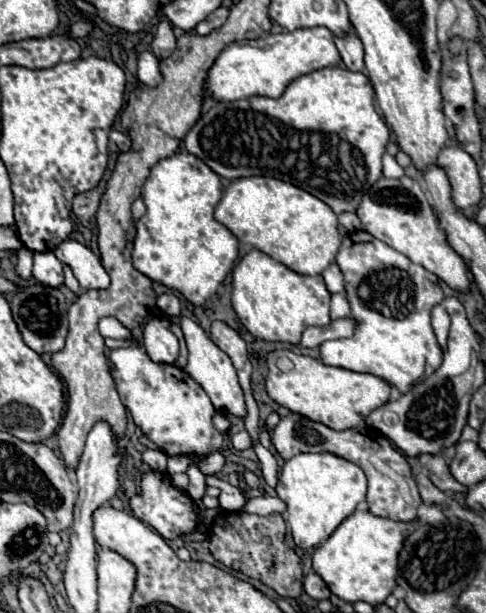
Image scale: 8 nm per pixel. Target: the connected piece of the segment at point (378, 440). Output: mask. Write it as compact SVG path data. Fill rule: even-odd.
M288 414L280 420L280 424L274 428L272 436L276 452L288 460L296 456L298 452L330 452L338 458L344 458L356 466L360 466L368 478L368 494L366 494L366 506L372 514L390 518L394 522L412 522L416 520L416 510L422 504L416 480L412 478L410 464L406 462L404 454L400 454L392 442L384 436L378 434L374 428L360 426L360 428L350 428L336 432L324 424L312 422L300 414Z

